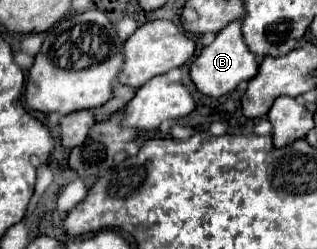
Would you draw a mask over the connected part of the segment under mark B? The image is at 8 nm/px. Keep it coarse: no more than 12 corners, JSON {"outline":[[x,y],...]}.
{"outline":[[232,21],[194,59],[190,79],[210,97],[250,81],[258,63]]}

